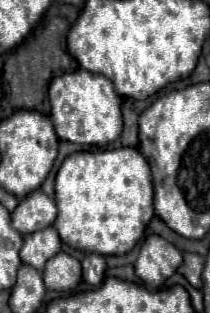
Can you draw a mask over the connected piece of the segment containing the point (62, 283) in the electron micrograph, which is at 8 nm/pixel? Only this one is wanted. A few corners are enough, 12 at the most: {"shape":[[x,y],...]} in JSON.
{"shape":[[56,253],[48,259],[44,285],[70,291],[78,285],[80,261]]}

